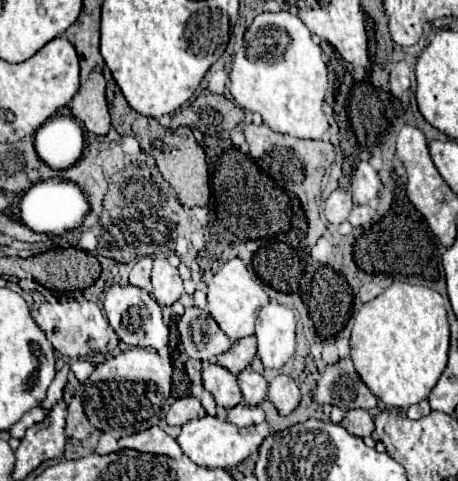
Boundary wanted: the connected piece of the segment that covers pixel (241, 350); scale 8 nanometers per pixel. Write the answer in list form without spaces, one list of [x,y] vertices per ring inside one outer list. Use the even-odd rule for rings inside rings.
[[[243,337],[239,341],[233,343],[233,347],[227,353],[221,353],[217,357],[217,363],[223,365],[225,369],[229,369],[233,375],[239,375],[245,367],[251,365],[253,357],[257,353],[257,341],[255,337]]]

